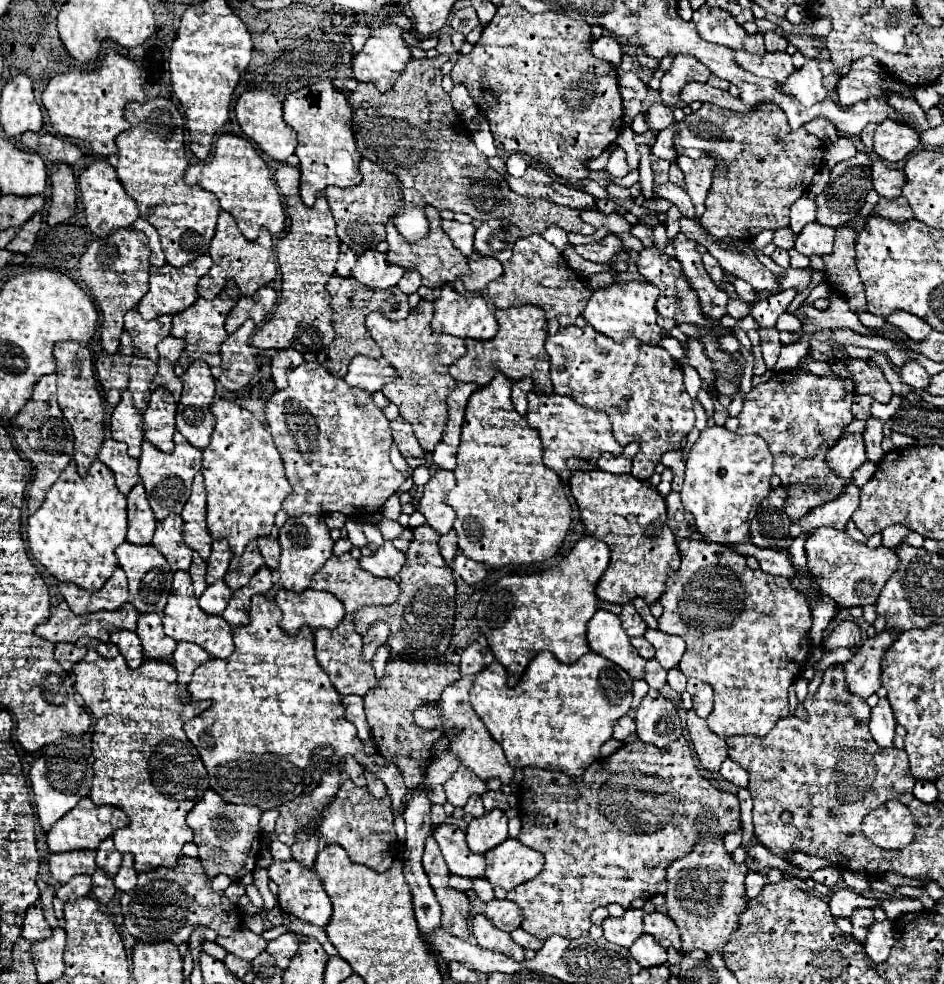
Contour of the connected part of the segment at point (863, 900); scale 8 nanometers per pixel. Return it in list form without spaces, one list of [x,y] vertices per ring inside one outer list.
[[[846,887],[834,891],[828,899],[828,905],[830,905],[830,911],[834,917],[850,917],[856,907],[870,907],[870,903],[872,903],[872,899],[858,895]]]

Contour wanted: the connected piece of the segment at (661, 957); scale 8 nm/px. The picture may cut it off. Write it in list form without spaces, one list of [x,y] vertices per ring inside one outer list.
[[[640,935],[638,941],[630,947],[630,953],[642,967],[666,963],[666,949],[660,947],[652,935]]]

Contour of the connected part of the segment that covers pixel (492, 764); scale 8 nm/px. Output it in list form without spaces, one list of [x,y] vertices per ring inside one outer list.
[[[462,677],[456,683],[448,685],[448,689],[444,689],[444,693],[436,705],[426,703],[414,711],[414,721],[422,729],[440,729],[442,727],[446,731],[446,735],[454,733],[454,737],[450,739],[450,745],[448,745],[448,753],[458,757],[460,767],[472,769],[480,779],[500,779],[502,783],[508,785],[508,783],[512,783],[516,769],[508,763],[502,747],[490,737],[482,719],[470,707],[468,691],[470,691],[472,683],[474,683],[474,677]]]

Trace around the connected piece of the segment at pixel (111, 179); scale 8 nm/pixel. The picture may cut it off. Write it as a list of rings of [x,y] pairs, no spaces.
[[[94,161],[90,167],[86,167],[80,175],[80,193],[82,193],[82,203],[84,203],[84,213],[86,213],[86,223],[90,227],[90,231],[98,237],[108,237],[110,233],[122,229],[122,227],[130,227],[140,215],[138,215],[138,207],[136,201],[124,191],[116,169],[106,163],[106,161]]]

